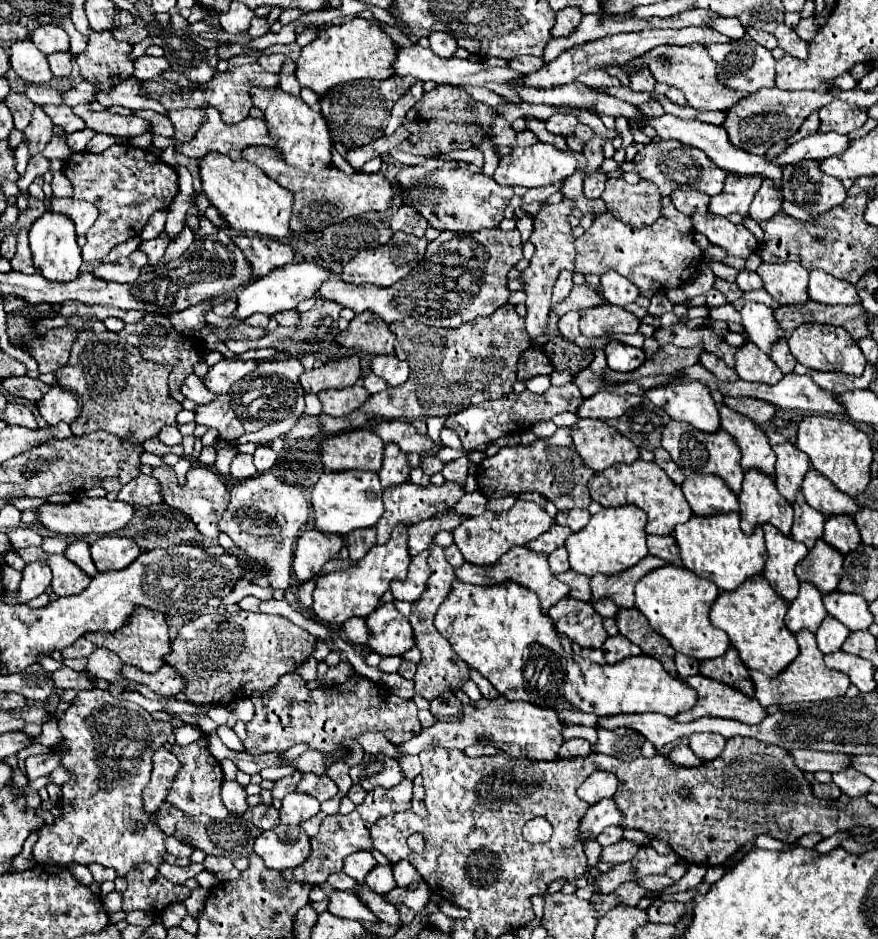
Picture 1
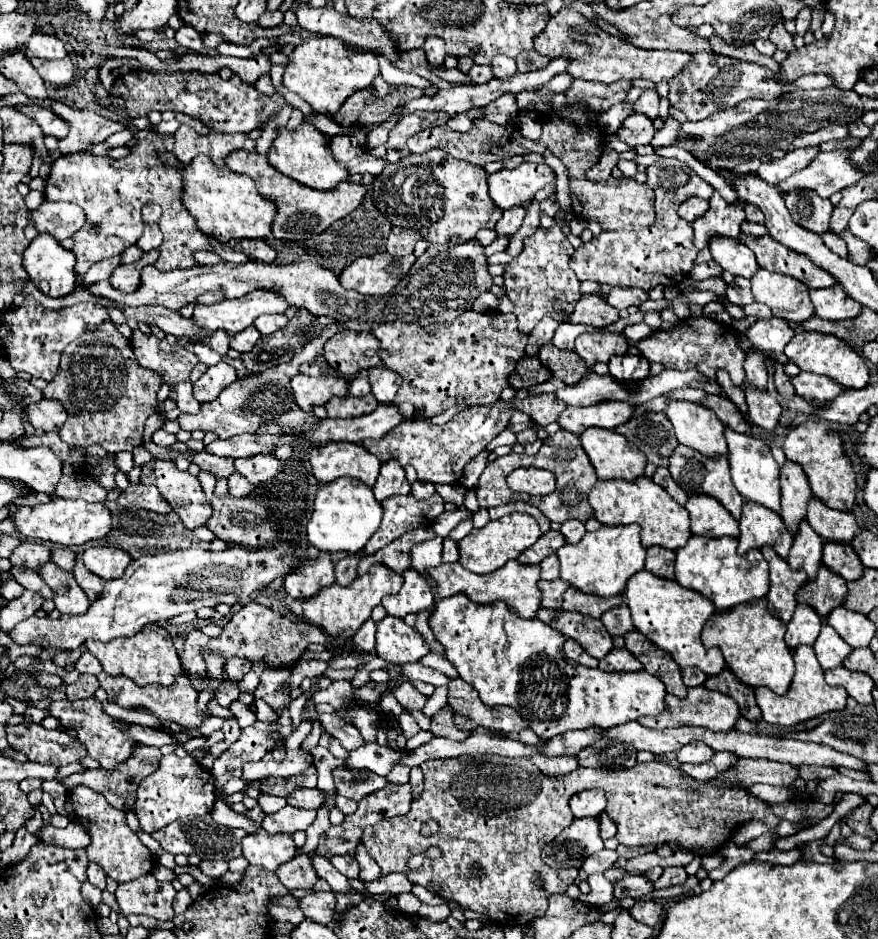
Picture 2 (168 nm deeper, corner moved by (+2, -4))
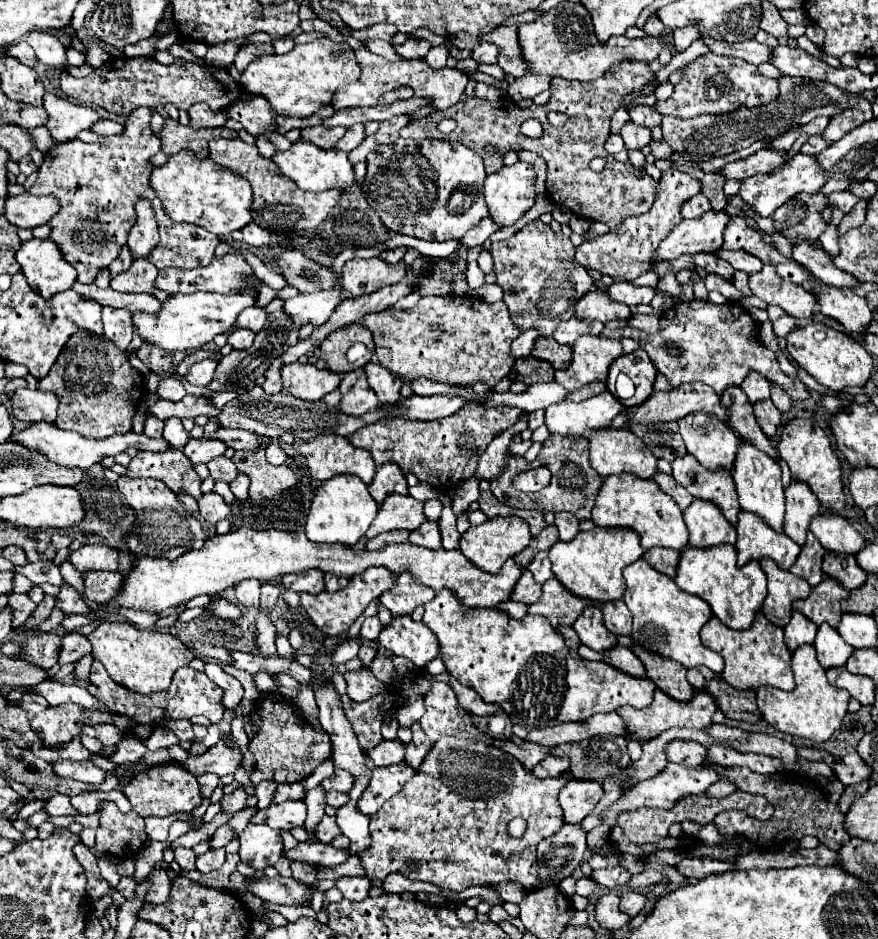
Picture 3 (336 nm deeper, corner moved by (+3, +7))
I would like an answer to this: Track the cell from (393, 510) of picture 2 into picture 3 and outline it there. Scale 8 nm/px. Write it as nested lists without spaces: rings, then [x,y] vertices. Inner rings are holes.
[[[389,494],[385,502],[379,506],[377,518],[367,530],[367,538],[373,538],[381,532],[389,530],[415,530],[419,524],[425,522],[423,514],[423,502],[411,498],[411,496],[401,496],[401,494]]]

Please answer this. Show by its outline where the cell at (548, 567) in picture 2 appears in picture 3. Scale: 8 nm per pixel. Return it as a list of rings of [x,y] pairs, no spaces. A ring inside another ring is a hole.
[[[547,550],[545,552],[537,552],[535,560],[529,564],[529,570],[533,574],[533,580],[537,580],[537,584],[543,584],[549,578],[553,578],[553,572],[551,572],[551,564],[549,564],[547,554],[549,554]]]

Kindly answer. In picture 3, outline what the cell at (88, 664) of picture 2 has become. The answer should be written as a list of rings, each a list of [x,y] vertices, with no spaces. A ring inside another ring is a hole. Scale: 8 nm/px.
[[[65,632],[61,634],[61,654],[59,654],[59,664],[69,664],[77,662],[81,656],[91,652],[91,644],[85,634],[81,632]]]

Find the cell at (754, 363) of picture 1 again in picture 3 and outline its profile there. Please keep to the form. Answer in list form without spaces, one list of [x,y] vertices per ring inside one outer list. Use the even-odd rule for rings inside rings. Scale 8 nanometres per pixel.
[[[761,400],[755,404],[755,418],[767,438],[773,438],[781,426],[781,412],[771,404],[771,400]]]

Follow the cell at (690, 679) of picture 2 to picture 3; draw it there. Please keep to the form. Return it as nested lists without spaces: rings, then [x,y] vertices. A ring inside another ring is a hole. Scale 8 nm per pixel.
[[[691,668],[687,670],[687,680],[695,690],[703,690],[705,682],[713,680],[717,674],[713,674],[709,668]]]

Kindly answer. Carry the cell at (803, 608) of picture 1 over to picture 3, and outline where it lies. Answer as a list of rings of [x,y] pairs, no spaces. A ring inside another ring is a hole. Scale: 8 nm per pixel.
[[[793,612],[791,622],[785,626],[785,644],[793,652],[803,644],[813,644],[817,634],[817,626],[811,620],[805,620],[801,612]]]

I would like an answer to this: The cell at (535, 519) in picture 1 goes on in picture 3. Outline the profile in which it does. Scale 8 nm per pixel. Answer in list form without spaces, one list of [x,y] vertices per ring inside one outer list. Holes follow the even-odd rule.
[[[507,516],[507,518],[491,518],[487,522],[483,522],[477,528],[469,528],[463,536],[461,536],[461,552],[465,554],[465,558],[469,558],[469,562],[473,562],[479,570],[489,572],[489,574],[497,574],[501,570],[501,566],[505,564],[507,558],[513,558],[515,554],[519,554],[523,548],[527,548],[531,542],[531,534],[529,534],[529,524],[525,524],[521,518],[517,516]]]

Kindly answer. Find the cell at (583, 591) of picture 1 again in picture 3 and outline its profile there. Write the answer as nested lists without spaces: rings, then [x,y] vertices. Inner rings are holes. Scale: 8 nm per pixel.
[[[523,570],[521,578],[517,580],[515,588],[513,588],[513,596],[515,602],[523,602],[523,604],[533,604],[541,598],[541,584],[537,584],[531,576],[529,570]]]

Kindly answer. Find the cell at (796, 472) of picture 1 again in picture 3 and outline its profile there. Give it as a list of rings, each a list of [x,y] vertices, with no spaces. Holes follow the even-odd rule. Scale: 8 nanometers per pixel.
[[[791,482],[791,486],[785,490],[785,496],[787,496],[785,534],[793,542],[803,546],[811,520],[821,514],[821,504],[803,482]]]

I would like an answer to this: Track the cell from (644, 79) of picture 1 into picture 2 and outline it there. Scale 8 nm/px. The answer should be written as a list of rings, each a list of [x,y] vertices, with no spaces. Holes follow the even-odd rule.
[[[644,89],[640,99],[634,103],[634,111],[644,113],[650,119],[654,119],[654,117],[658,117],[658,101],[660,101],[660,97],[654,89]]]

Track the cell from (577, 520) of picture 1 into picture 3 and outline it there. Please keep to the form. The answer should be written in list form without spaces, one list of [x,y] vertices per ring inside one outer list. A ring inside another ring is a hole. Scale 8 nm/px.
[[[557,512],[555,514],[555,526],[559,530],[559,540],[569,542],[577,536],[579,532],[579,520],[571,516],[571,512]]]

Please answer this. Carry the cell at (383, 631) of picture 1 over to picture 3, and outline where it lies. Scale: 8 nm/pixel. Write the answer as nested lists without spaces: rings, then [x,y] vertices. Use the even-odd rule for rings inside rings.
[[[409,616],[393,618],[391,626],[381,630],[379,642],[391,654],[411,660],[417,668],[425,668],[439,656],[437,638],[423,622],[413,622]]]

